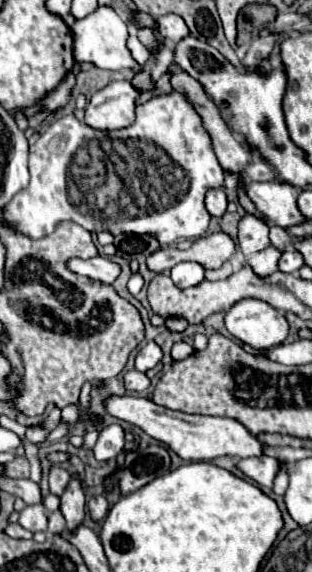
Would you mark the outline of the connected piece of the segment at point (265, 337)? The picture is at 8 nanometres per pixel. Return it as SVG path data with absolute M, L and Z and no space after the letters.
M255 298L239 300L225 314L225 326L233 338L257 350L279 346L289 334L285 316L267 302Z

